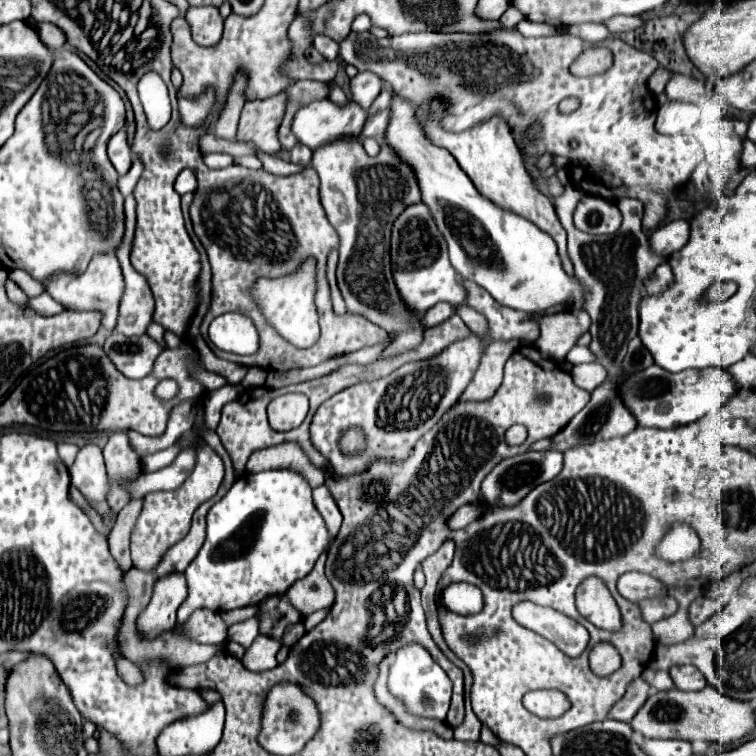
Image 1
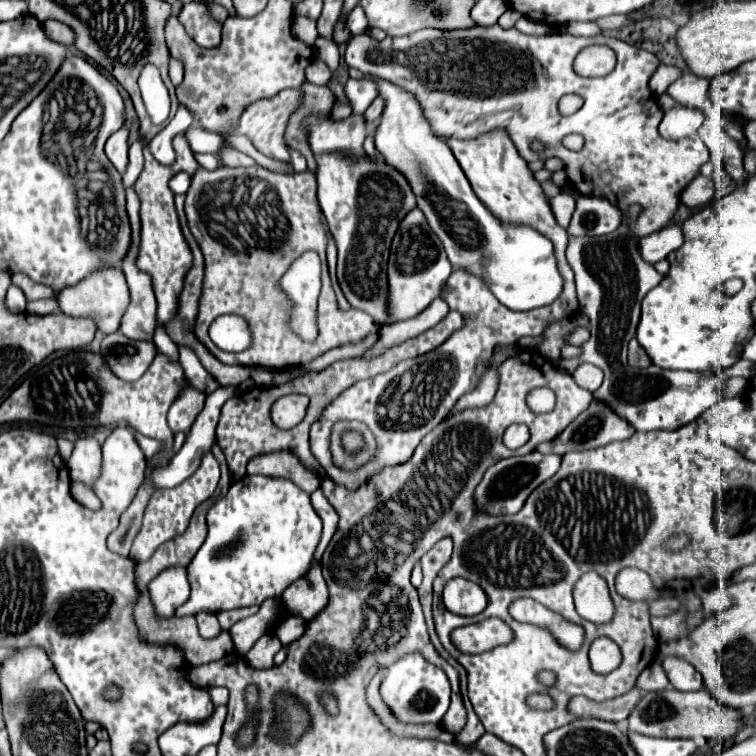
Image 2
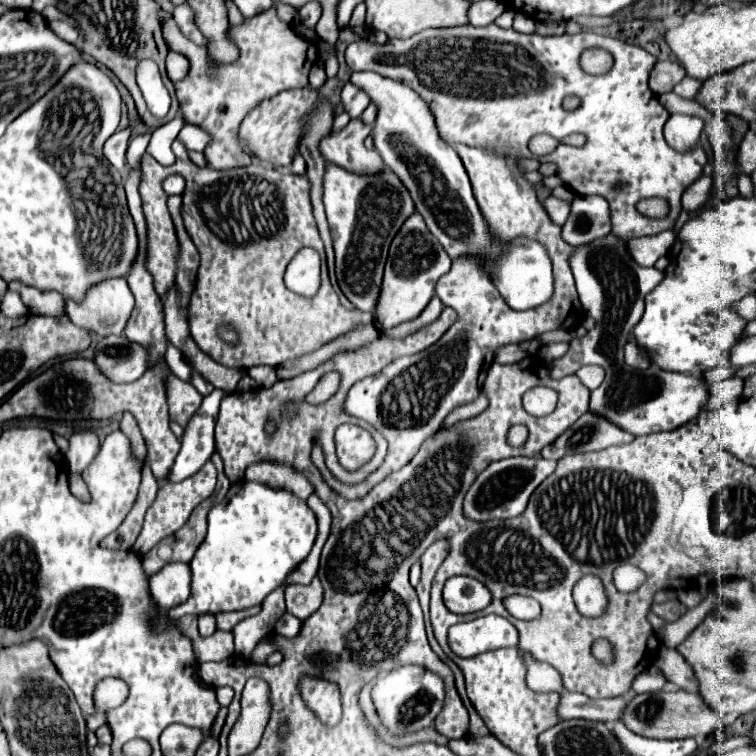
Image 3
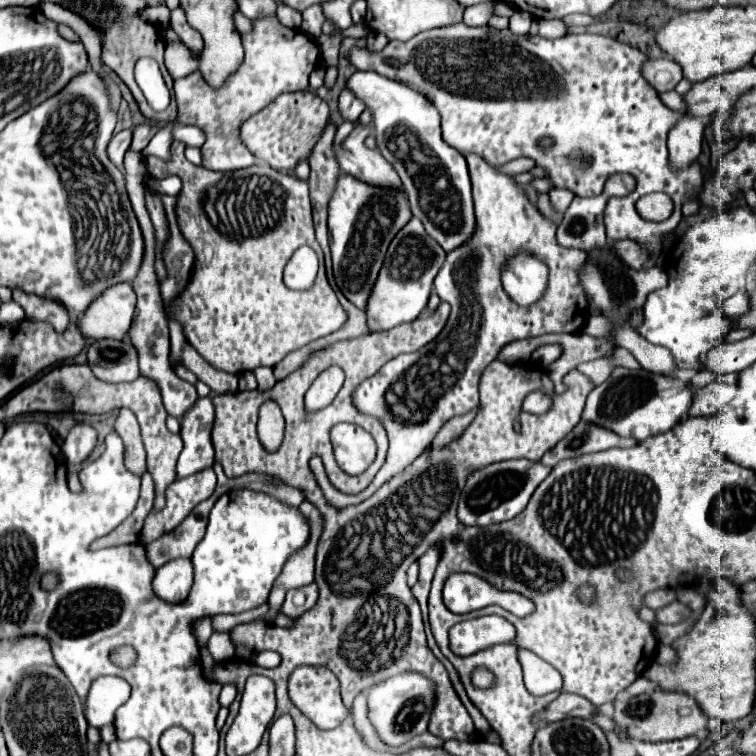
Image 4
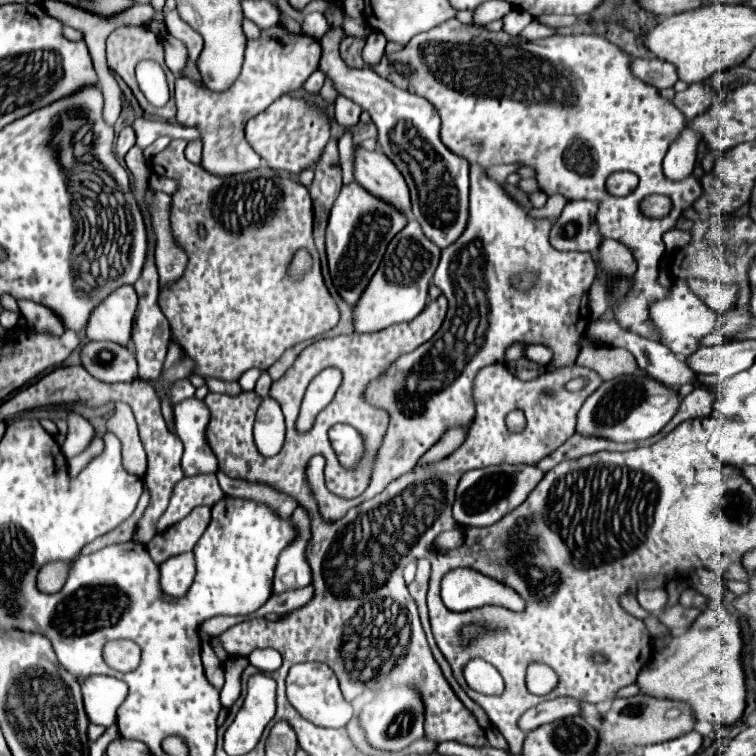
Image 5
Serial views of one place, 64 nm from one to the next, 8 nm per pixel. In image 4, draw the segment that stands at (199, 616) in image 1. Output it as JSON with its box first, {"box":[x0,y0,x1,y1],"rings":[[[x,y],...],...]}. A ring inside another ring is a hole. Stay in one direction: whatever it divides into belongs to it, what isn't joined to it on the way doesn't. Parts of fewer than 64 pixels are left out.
{"box":[194,617,214,645],"rings":[[[210,617],[201,618],[194,625],[194,634],[199,645],[204,645],[208,641],[213,632],[214,630],[212,628]]]}

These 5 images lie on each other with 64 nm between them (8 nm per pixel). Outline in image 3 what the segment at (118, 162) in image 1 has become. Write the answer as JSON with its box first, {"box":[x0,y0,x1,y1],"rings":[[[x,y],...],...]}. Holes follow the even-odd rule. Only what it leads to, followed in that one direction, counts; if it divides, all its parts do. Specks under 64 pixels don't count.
{"box":[104,128,130,170],"rings":[[[130,128],[112,134],[112,136],[106,140],[106,144],[104,144],[104,156],[108,158],[108,162],[110,162],[116,170],[122,170],[122,168],[126,166],[128,140],[130,140]]]}

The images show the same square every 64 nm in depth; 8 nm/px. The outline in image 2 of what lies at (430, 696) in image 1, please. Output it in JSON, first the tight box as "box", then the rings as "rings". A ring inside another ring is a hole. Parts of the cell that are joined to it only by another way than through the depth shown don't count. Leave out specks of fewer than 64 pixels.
{"box":[380,654,450,724],"rings":[[[408,654],[388,666],[388,672],[380,684],[380,696],[390,712],[404,724],[430,724],[440,722],[450,704],[450,684],[446,674],[428,664],[420,654]]]}

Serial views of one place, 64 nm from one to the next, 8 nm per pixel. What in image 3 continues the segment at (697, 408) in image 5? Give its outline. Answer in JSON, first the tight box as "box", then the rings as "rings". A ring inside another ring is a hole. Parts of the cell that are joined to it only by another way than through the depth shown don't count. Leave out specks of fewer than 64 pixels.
{"box":[704,378,742,410],"rings":[[[728,378],[724,382],[718,382],[718,384],[712,384],[710,386],[710,400],[708,404],[704,406],[704,410],[716,410],[716,408],[722,408],[724,404],[730,404],[730,402],[736,402],[740,398],[740,392],[742,392],[742,380],[740,378]]]}

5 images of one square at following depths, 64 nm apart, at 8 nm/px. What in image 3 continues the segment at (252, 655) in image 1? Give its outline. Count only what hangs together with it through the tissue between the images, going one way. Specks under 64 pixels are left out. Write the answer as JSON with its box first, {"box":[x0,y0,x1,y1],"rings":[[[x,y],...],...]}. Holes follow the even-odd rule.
{"box":[252,642,274,664],"rings":[[[260,642],[258,648],[256,648],[254,654],[252,654],[252,660],[254,660],[256,664],[262,664],[270,652],[274,652],[274,646],[268,644],[268,642]]]}

